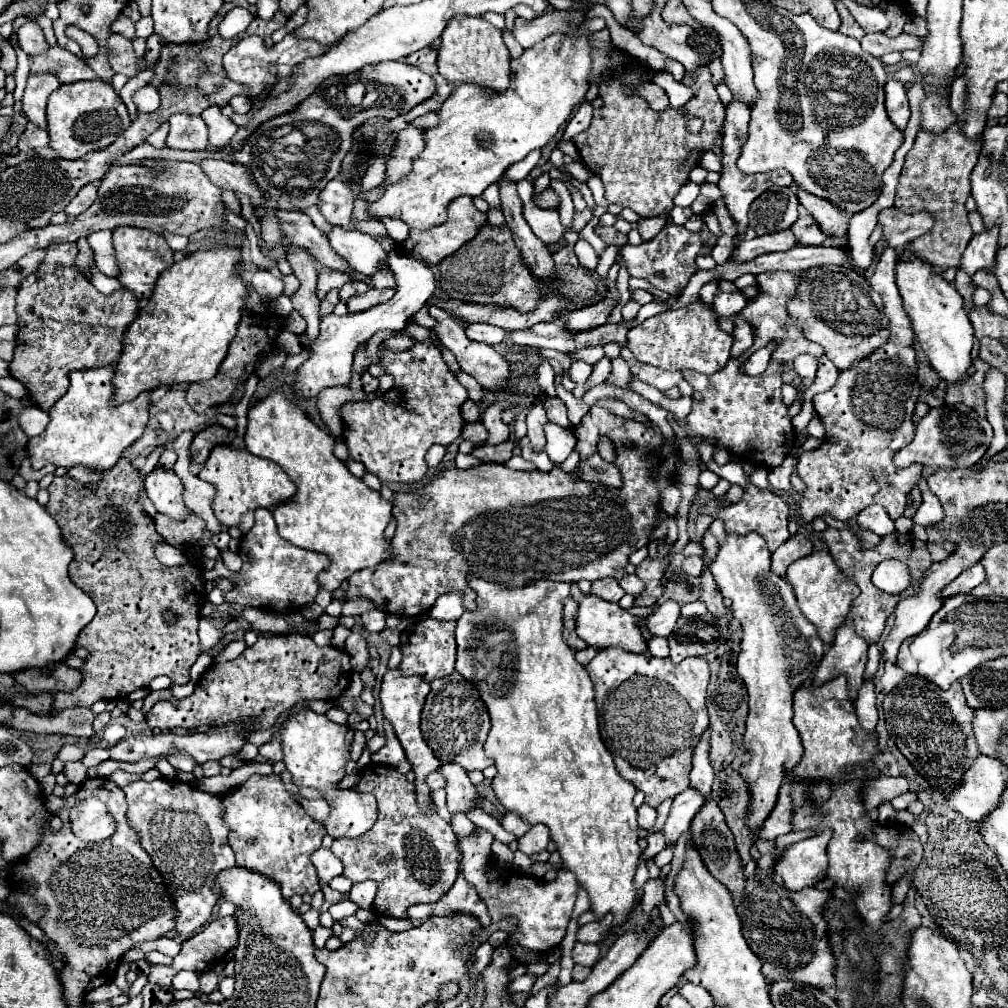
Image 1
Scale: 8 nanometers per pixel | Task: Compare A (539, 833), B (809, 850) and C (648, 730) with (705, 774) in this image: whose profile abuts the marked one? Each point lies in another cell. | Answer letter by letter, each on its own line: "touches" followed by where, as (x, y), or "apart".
A: apart
B: apart
C: touches (692, 756)

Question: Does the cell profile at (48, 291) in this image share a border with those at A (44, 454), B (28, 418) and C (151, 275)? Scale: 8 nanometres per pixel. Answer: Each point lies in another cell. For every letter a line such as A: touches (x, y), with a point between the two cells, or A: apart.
A: touches (68, 379)
B: touches (37, 407)
C: touches (132, 293)

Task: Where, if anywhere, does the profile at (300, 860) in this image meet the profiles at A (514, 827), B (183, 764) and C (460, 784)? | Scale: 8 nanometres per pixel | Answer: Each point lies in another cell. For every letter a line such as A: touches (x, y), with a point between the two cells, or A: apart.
A: apart
B: apart
C: apart

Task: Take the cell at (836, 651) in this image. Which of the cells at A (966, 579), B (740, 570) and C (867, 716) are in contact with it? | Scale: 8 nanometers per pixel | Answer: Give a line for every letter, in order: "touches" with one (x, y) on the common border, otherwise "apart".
A: apart
B: touches (819, 661)
C: touches (859, 688)

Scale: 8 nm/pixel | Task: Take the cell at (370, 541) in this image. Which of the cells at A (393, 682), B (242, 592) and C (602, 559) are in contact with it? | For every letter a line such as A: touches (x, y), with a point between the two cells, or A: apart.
A: apart
B: touches (302, 548)
C: touches (362, 570)

